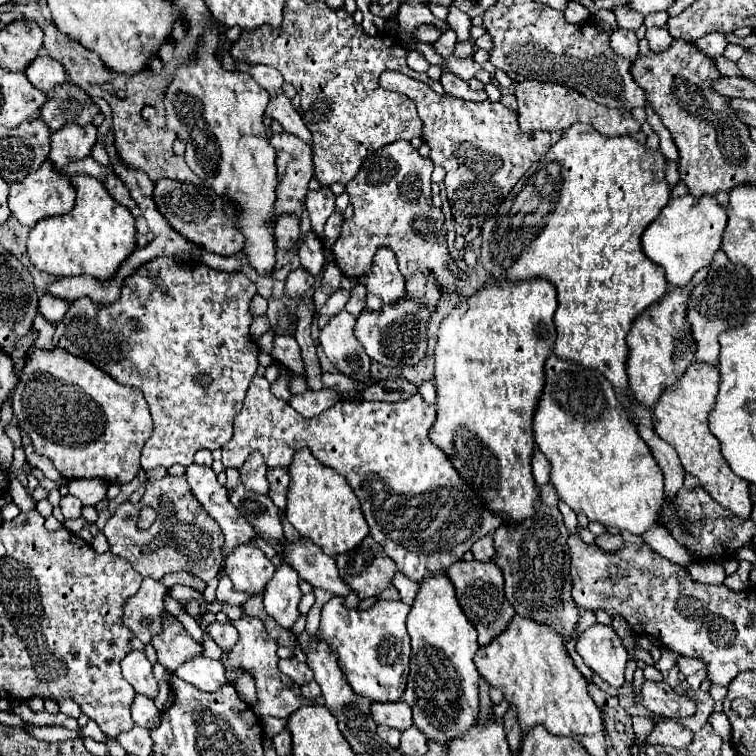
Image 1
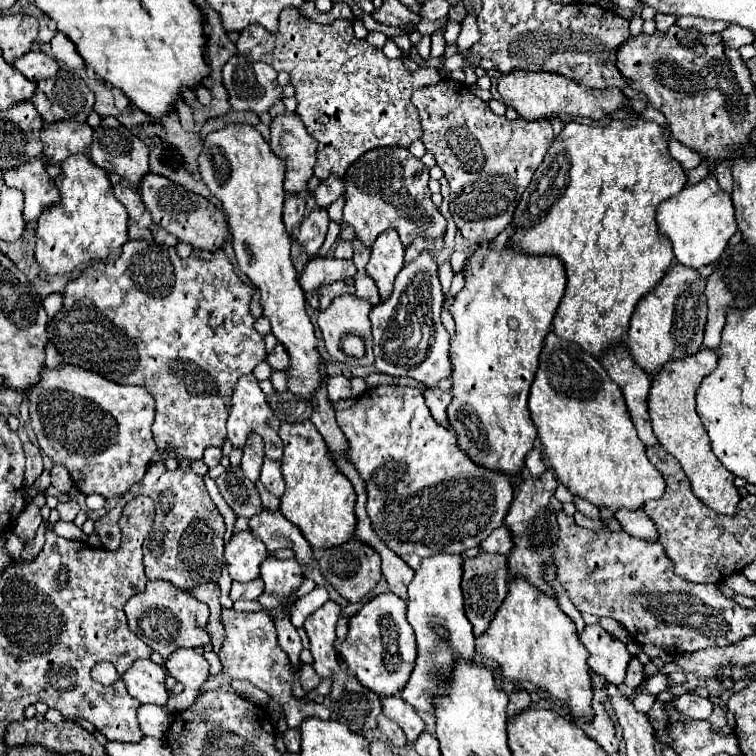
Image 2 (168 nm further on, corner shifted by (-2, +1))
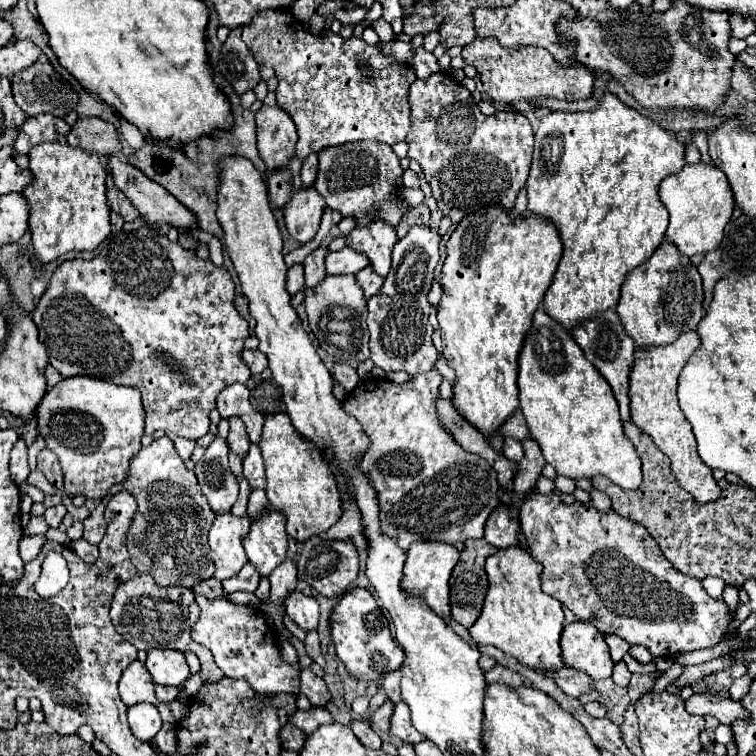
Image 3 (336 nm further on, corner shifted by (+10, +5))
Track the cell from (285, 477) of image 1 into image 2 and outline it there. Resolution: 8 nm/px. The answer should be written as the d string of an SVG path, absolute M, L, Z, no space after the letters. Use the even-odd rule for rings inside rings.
M264 458L260 480L264 482L268 492L272 492L278 498L282 496L282 492L284 492L284 480L282 480L282 472L280 472L280 462L278 460Z

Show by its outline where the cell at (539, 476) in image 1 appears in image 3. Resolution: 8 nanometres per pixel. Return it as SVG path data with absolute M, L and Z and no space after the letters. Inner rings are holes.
M506 438L504 440L504 456L512 462L520 462L524 458L524 448L518 440L512 440L512 438Z

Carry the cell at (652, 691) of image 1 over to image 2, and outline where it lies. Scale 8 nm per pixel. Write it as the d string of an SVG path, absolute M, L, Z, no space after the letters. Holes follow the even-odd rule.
M692 692L678 696L672 704L678 708L678 712L682 712L690 718L700 718L700 720L708 720L712 714L712 708L714 708L714 704L708 698L700 698Z

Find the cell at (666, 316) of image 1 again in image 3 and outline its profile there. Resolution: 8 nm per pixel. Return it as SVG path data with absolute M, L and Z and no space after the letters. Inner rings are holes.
M668 240L642 266L634 268L622 284L622 296L616 312L622 320L626 334L638 348L672 344L680 334L694 330L704 318L702 310L702 280L690 258L678 254Z

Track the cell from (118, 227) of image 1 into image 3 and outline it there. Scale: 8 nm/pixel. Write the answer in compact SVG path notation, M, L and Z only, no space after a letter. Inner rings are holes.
M46 142L36 146L36 150L30 150L30 172L34 174L34 182L22 192L28 206L30 206L30 218L28 226L32 232L32 246L34 254L42 264L54 262L58 256L70 252L70 250L96 250L108 236L110 236L110 206L106 202L106 168L102 166L100 158L96 154L88 154L88 150L76 150L68 144L60 142Z

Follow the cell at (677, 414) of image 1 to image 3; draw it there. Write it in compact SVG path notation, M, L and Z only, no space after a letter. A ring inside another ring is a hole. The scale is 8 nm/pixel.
M688 332L668 346L660 346L660 348L654 346L646 350L636 348L634 368L630 374L630 414L632 414L632 422L644 434L648 434L654 440L654 444L670 458L670 466L676 482L686 492L690 492L696 502L708 504L720 498L720 488L712 476L712 470L696 454L696 440L690 422L684 418L676 398L678 374L692 358L692 354L698 350L698 346L700 346L700 336L696 332Z

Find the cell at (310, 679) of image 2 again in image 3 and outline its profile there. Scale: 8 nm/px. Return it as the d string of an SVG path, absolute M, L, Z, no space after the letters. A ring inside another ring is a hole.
M300 670L300 692L308 696L314 706L324 706L330 700L330 692L322 678L318 678L312 670Z

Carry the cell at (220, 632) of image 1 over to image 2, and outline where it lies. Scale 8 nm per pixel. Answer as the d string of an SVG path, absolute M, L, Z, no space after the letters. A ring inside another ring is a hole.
M150 580L144 592L138 592L130 598L130 602L124 606L124 612L130 630L164 658L172 654L176 648L198 648L210 642L210 636L204 630L210 616L208 606L196 600L190 592L172 586L170 582Z

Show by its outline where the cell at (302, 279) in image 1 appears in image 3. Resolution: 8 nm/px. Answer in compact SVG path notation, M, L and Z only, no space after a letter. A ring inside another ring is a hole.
M344 248L338 252L326 254L326 274L356 274L358 270L368 266L368 260L364 260L364 254L356 254L352 248Z

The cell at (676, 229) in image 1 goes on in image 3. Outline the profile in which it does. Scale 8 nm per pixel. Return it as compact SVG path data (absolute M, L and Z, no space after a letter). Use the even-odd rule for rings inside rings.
M702 162L686 164L680 172L662 180L658 196L670 214L666 238L682 256L690 258L694 254L708 254L708 250L714 250L720 244L724 226L734 210L734 194L720 168Z

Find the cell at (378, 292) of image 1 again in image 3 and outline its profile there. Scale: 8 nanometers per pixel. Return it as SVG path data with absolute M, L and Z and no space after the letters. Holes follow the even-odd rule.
M372 222L372 226L356 226L348 236L346 242L352 250L364 254L372 266L372 270L386 278L388 270L390 270L390 254L392 254L392 246L396 244L396 230L392 226L388 226L386 222Z

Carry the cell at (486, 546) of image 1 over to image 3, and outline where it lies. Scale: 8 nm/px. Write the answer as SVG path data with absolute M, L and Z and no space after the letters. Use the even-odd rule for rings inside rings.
M498 506L484 528L484 540L494 548L508 548L518 544L518 506Z

